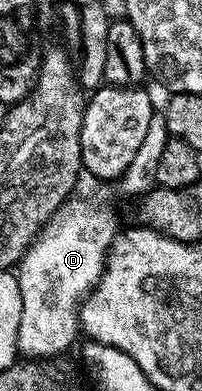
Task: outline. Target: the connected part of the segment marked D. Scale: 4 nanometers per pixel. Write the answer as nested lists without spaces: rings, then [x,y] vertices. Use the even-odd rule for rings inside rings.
[[[70,197],[41,228],[40,234],[22,256],[19,270],[16,272],[23,297],[23,317],[19,323],[17,338],[17,349],[22,356],[33,361],[41,361],[46,357],[61,357],[64,356],[61,354],[76,341],[81,331],[81,305],[100,281],[101,274],[105,271],[105,260],[109,258],[109,246],[118,234],[117,215],[105,199]]]

